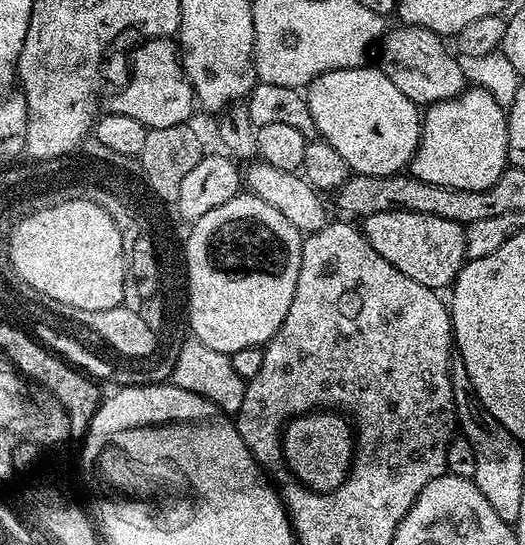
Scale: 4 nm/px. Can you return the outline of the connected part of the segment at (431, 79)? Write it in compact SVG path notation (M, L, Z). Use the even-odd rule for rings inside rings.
M411 24L391 27L380 41L378 67L391 79L400 92L419 106L429 106L441 100L450 100L459 96L467 87L464 74L461 73L455 55L450 54L443 37L434 31Z

